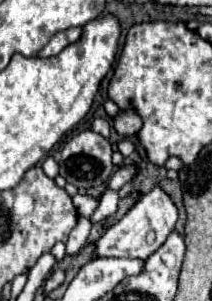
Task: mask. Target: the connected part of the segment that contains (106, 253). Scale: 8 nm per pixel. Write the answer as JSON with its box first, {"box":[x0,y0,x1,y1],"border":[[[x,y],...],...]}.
{"box":[95,187,177,259],"border":[[[155,187],[149,193],[145,193],[115,225],[111,225],[105,235],[97,241],[95,255],[99,257],[137,257],[137,259],[147,259],[163,241],[169,237],[169,233],[175,229],[177,223],[177,207],[171,201],[171,197]]]}

